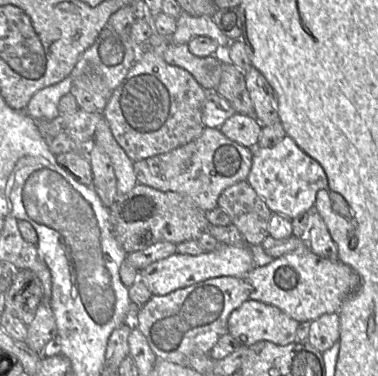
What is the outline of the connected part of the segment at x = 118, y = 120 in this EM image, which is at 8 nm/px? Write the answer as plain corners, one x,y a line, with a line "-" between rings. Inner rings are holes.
146,47
139,53
123,82
112,92
103,111
103,117
107,120
117,143
133,162
137,162
170,152
199,137
205,128
203,123
205,97
206,90
188,71
166,63
160,49

